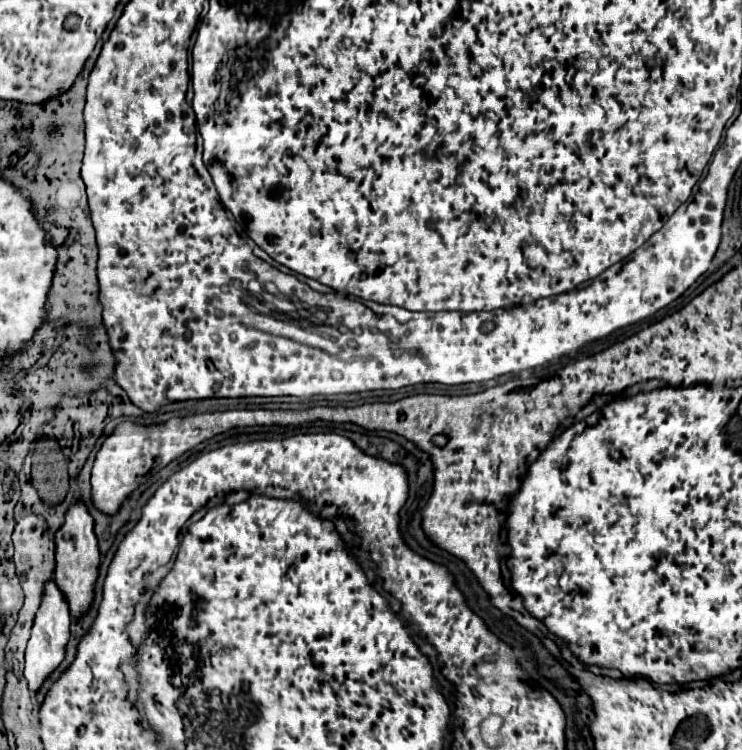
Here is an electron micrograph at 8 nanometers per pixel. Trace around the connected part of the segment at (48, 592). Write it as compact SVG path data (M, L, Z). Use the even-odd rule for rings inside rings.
M51 580L51 582L45 584L43 602L41 602L41 608L37 612L37 618L35 618L35 624L33 624L33 630L31 630L31 638L29 638L29 644L27 644L27 652L25 652L25 678L27 678L29 690L33 694L39 692L43 682L63 662L65 646L69 642L69 624L71 624L71 614L69 614L69 606L65 602L65 596L57 588L57 584Z

